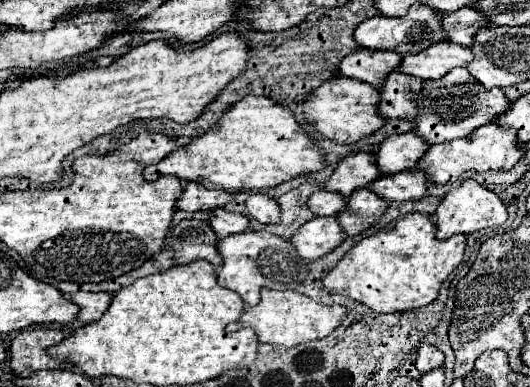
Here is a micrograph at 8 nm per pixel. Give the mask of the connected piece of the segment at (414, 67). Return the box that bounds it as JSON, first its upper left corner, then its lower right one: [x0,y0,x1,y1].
[397,42,473,80]

